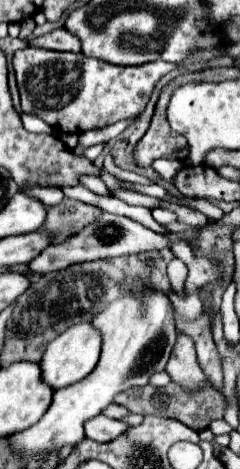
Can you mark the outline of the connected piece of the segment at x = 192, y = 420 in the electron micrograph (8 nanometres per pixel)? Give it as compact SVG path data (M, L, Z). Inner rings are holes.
M152 384L144 386L144 388L134 388L132 392L120 394L120 400L116 400L120 406L126 406L132 414L154 414L154 416L164 416L164 418L174 418L182 424L186 424L188 428L202 432L210 426L212 420L222 418L224 414L224 398L216 388L208 388L206 392L184 392L178 384L168 384L166 388L156 388Z

